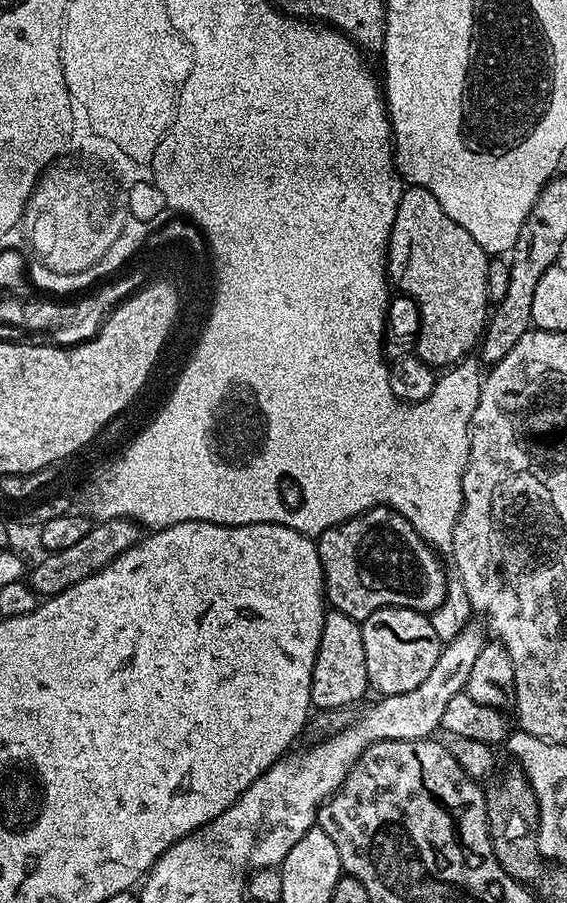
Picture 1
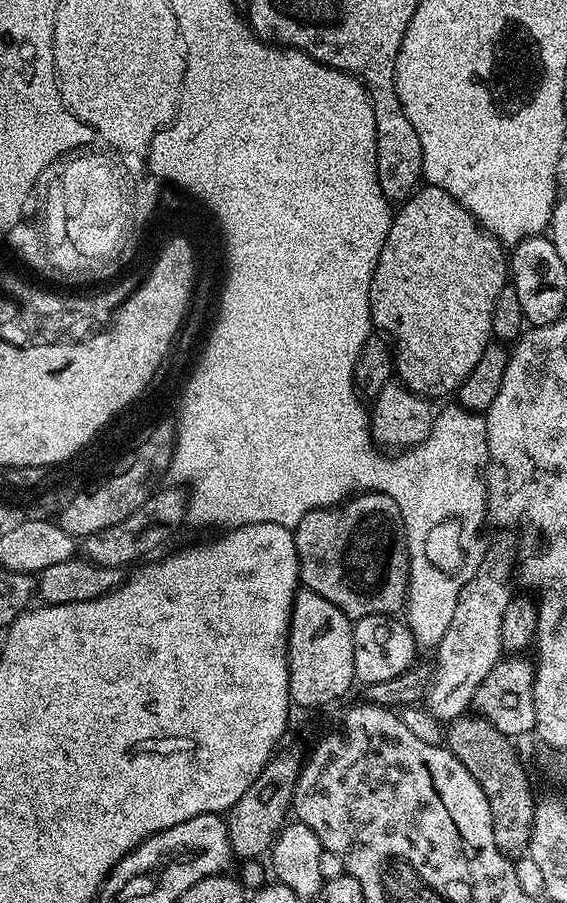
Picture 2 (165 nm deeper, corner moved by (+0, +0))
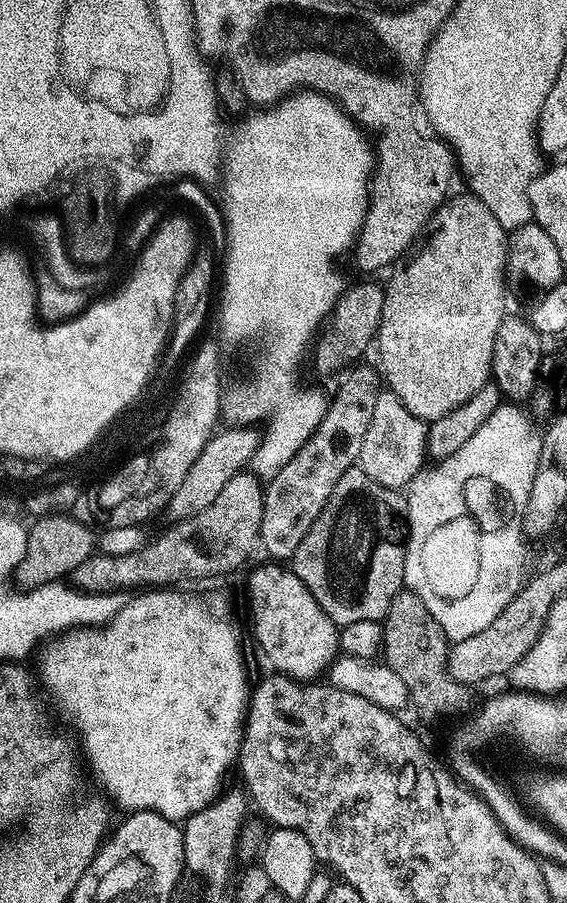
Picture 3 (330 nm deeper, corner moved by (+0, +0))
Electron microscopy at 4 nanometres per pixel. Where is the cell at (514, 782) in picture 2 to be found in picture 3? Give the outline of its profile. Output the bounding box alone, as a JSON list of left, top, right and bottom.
[382,590,476,720]

